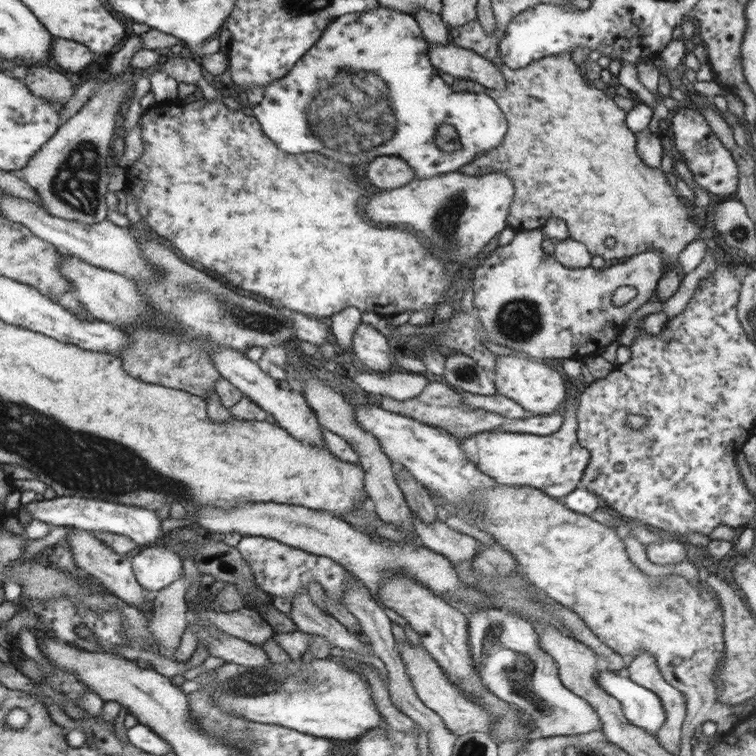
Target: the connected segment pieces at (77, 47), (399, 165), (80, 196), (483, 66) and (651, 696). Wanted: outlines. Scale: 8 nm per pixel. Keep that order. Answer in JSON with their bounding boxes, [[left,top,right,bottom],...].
[[53,38,94,74],[363,156,415,190],[22,77,135,224],[430,42,506,91],[596,666,666,736]]

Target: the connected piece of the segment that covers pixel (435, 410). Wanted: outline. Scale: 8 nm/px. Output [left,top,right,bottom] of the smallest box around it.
[378,382,505,438]

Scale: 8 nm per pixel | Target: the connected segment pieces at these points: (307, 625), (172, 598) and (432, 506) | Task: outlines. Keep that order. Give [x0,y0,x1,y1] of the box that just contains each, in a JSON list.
[[288,592,366,653],[150,576,191,660],[394,463,438,525]]

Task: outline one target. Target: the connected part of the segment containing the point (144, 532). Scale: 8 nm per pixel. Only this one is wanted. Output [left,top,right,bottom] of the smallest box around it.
[27,496,168,548]

